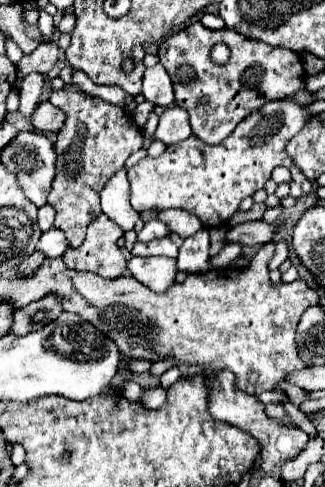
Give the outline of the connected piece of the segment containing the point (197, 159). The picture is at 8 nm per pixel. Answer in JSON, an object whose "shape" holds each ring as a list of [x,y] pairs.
{"shape":[[[287,99],[271,101],[243,119],[219,145],[205,145],[191,135],[189,139],[167,147],[157,159],[145,157],[131,167],[131,207],[139,213],[147,209],[183,209],[199,217],[205,227],[227,223],[245,197],[263,189],[273,167],[289,167],[293,163],[285,153],[285,145],[303,129],[307,119],[301,105]]]}

